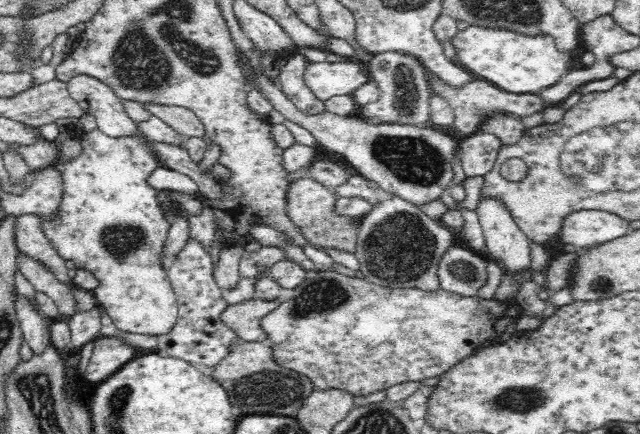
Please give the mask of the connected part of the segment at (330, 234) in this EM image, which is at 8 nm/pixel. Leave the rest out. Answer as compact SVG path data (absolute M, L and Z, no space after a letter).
M304 175L301 179L288 184L286 213L290 221L301 228L302 235L310 239L313 246L329 246L354 253L360 221L353 221L350 217L337 216L334 211L336 198L332 188Z

